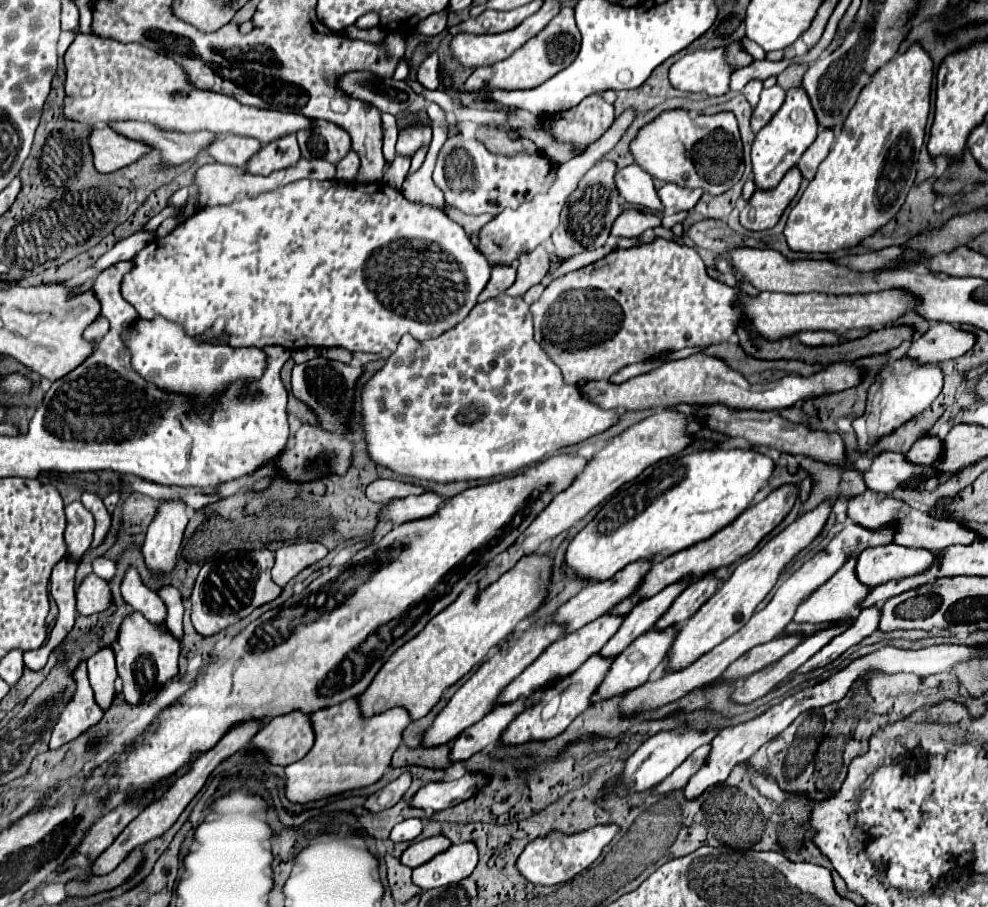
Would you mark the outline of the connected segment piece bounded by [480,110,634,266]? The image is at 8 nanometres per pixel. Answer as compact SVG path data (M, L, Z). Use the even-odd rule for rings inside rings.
M632 110L624 112L620 118L616 118L612 128L600 140L596 140L596 144L590 144L584 154L564 162L558 168L558 180L556 180L556 184L552 184L552 188L544 196L536 196L536 200L530 200L528 204L522 204L518 210L506 208L500 216L496 216L490 224L486 224L480 230L480 252L486 256L486 260L496 262L500 266L510 266L510 264L518 266L518 258L520 258L522 252L530 252L538 244L550 240L550 234L554 232L554 228L558 224L560 210L564 208L564 198L568 198L572 188L576 188L580 176L584 176L584 172L588 172L608 150L612 150L616 146L616 142L622 138L622 134L632 124L632 120L634 120L634 112Z

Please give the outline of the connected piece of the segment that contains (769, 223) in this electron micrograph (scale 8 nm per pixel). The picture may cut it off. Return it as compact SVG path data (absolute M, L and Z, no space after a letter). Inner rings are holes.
M794 166L792 170L786 172L782 182L768 190L768 192L754 192L752 198L748 200L746 208L740 212L740 224L746 230L768 230L774 228L786 210L786 206L792 202L796 196L798 188L802 182L800 170Z

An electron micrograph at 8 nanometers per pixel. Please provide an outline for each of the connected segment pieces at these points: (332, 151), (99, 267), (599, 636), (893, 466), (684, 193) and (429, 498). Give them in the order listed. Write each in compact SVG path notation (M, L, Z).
M326 120L312 122L310 130L300 130L296 136L298 136L298 146L302 152L302 158L306 158L306 160L324 158L324 160L336 164L350 150L348 132Z
M140 230L140 232L132 234L132 236L116 242L116 244L94 264L96 274L104 272L106 268L110 268L110 266L114 266L114 264L118 264L118 262L122 262L122 260L132 258L136 252L140 252L140 250L142 250L148 242L152 242L152 240L154 240L154 234L150 234L150 232L146 232L146 230Z
M604 614L604 616L600 616L600 618L596 618L594 622L590 622L590 624L586 624L584 628L580 628L580 630L576 630L574 634L568 634L568 636L564 636L564 638L560 638L560 640L556 640L554 644L550 644L544 652L542 652L542 656L538 656L520 676L516 676L516 680L512 680L510 684L508 684L508 688L504 688L504 692L500 692L500 696L496 698L496 706L500 706L500 704L512 704L512 702L516 702L520 696L522 698L530 698L536 690L540 690L540 688L544 688L546 684L552 684L552 680L558 680L558 678L566 678L566 676L570 676L574 670L578 670L592 654L598 654L600 650L602 650L602 646L616 634L616 630L620 628L620 624L622 624L622 616L608 616L608 614Z
M882 452L872 460L872 464L866 470L862 470L862 476L868 490L888 494L900 488L900 484L910 478L922 476L934 480L934 466L908 464L902 454Z
M664 184L658 190L658 198L662 198L664 214L674 214L682 210L692 210L702 196L702 190L690 190L678 184Z
M426 492L422 496L408 496L404 500L394 500L392 504L386 504L382 510L382 520L392 520L396 526L420 520L424 516L432 516L438 512L438 508L446 500L436 492Z

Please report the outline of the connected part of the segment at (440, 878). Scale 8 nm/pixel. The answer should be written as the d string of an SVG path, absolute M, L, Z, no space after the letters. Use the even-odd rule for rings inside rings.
M452 844L448 852L442 852L430 864L414 868L412 880L422 890L432 890L448 884L458 884L468 878L478 864L478 850L474 844Z

